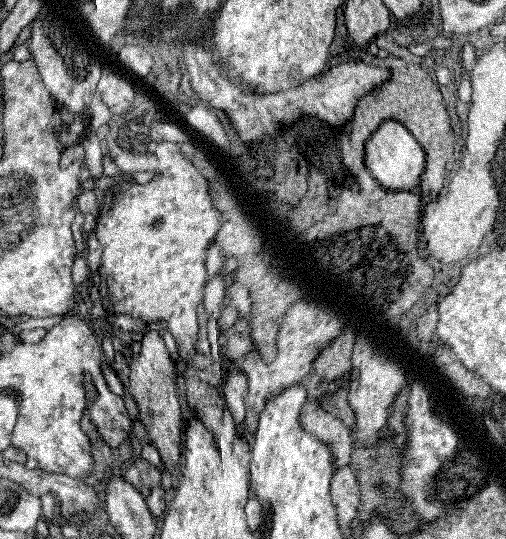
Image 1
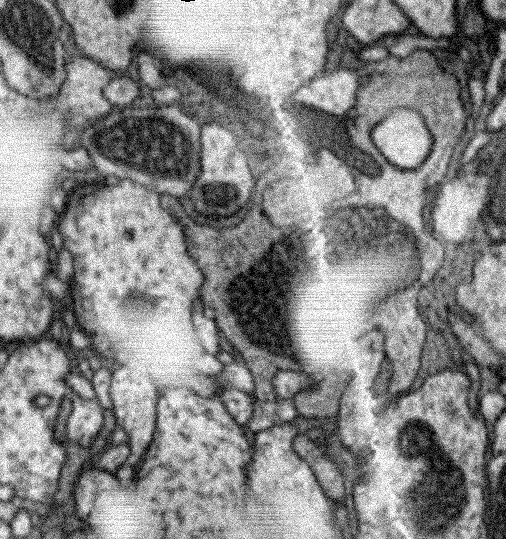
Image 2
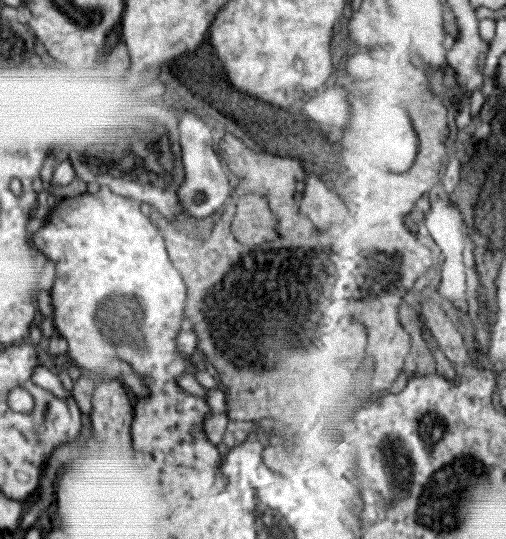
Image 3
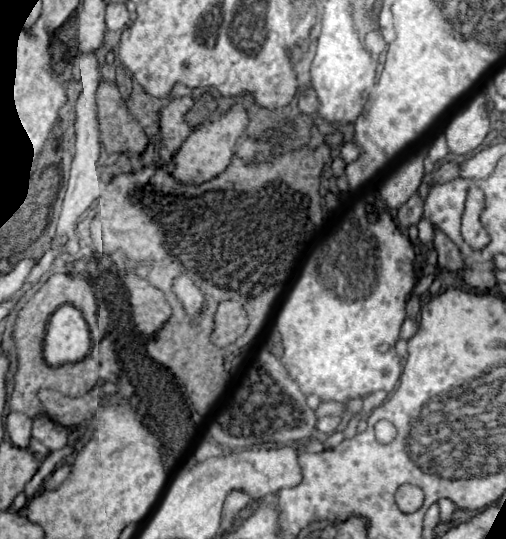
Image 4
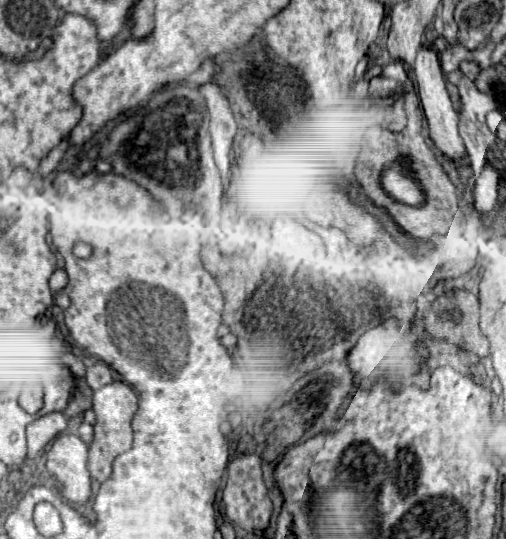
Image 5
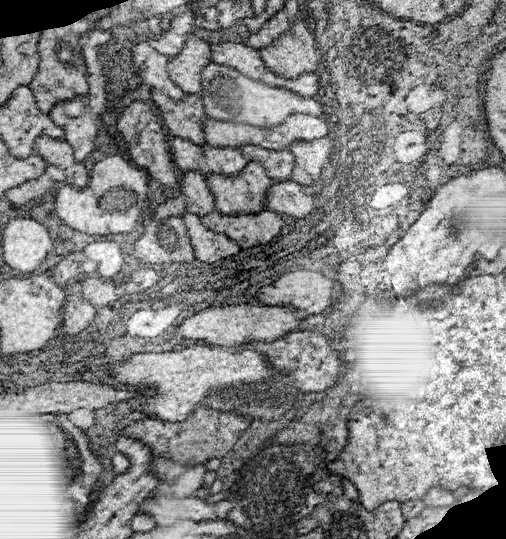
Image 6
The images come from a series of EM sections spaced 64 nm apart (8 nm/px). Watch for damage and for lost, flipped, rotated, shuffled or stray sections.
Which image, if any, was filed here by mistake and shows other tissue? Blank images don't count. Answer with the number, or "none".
6

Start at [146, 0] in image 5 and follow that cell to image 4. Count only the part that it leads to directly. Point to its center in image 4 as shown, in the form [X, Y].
[234, 502]

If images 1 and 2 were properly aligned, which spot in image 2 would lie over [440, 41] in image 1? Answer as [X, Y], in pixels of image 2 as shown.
[475, 35]

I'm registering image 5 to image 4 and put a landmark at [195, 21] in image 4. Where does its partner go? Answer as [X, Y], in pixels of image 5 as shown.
[424, 464]

